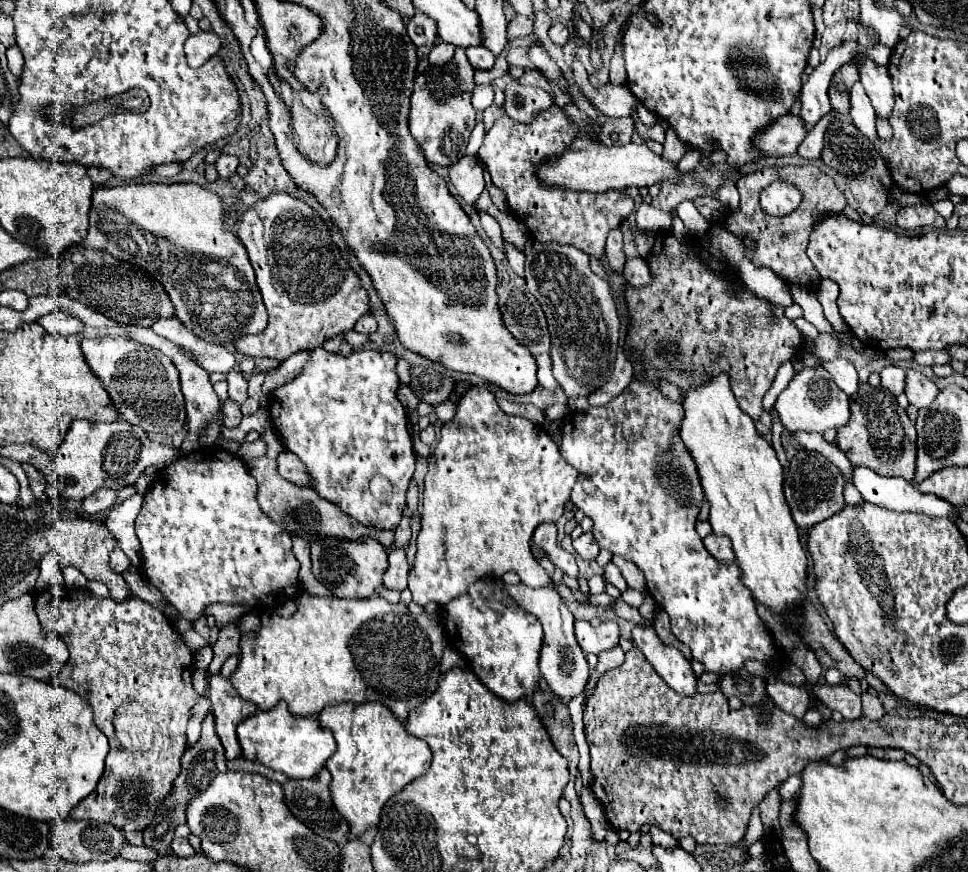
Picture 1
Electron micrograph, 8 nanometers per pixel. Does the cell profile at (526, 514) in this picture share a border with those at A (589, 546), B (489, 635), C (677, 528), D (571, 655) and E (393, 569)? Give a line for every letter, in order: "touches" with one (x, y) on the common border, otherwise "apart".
A: apart
B: touches (467, 589)
C: touches (573, 468)
D: touches (535, 588)
E: touches (407, 578)

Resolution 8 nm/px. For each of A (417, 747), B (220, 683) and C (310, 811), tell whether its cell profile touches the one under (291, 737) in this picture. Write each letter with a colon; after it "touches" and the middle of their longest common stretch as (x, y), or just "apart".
A: touches (331, 734)
B: touches (236, 731)
C: touches (307, 778)

